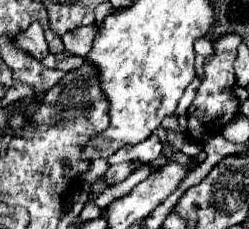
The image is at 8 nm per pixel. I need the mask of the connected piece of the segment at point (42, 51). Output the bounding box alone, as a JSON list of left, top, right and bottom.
[16,22,48,60]

